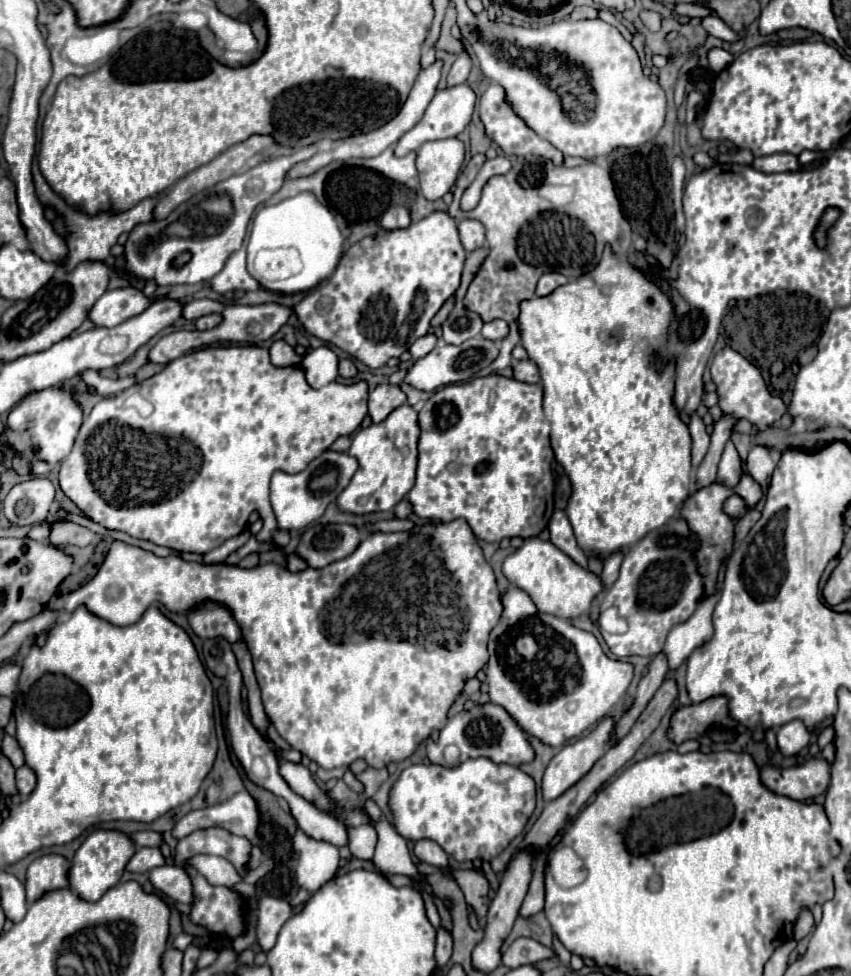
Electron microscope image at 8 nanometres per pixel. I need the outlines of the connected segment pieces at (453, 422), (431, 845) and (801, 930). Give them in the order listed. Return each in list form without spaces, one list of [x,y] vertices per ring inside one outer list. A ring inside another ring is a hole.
[[[490,374],[486,378],[474,378],[470,382],[464,384],[450,384],[444,386],[440,390],[436,390],[424,404],[424,408],[418,412],[418,424],[420,424],[420,442],[418,442],[418,470],[416,470],[416,484],[414,488],[408,492],[408,500],[412,504],[412,510],[416,516],[426,518],[426,520],[434,520],[434,522],[452,522],[456,518],[464,518],[474,536],[484,540],[484,542],[500,542],[502,538],[532,538],[538,536],[546,526],[548,526],[549,519],[555,510],[553,502],[554,480],[552,480],[552,458],[554,452],[550,448],[550,426],[544,420],[542,414],[542,386],[540,384],[524,384],[518,382],[514,378],[504,378],[498,374]],[[456,462],[462,466],[460,472],[450,472],[448,466]]]
[[[420,840],[414,844],[414,854],[418,856],[418,860],[438,866],[438,868],[446,868],[448,866],[448,854],[434,842],[434,840]]]
[[[802,908],[800,914],[798,914],[798,920],[794,922],[794,938],[800,940],[804,936],[808,936],[814,928],[814,918],[812,918],[812,912],[808,908]]]

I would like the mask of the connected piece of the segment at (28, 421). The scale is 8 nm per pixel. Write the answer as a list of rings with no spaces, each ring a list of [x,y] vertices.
[[[54,384],[50,388],[26,394],[10,410],[8,420],[6,420],[6,428],[16,432],[20,436],[20,440],[28,442],[34,456],[38,456],[38,460],[44,460],[48,464],[62,462],[70,454],[72,444],[74,444],[76,434],[78,434],[78,428],[84,420],[82,408],[78,406],[74,394],[76,394],[76,390],[68,390],[62,384]]]

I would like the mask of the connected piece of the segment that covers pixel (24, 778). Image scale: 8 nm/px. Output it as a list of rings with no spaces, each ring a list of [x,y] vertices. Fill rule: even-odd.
[[[26,764],[16,770],[16,788],[22,798],[26,798],[36,788],[36,774]]]

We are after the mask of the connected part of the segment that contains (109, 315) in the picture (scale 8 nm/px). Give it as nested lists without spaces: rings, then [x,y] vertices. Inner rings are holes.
[[[126,286],[118,290],[108,290],[90,310],[90,320],[96,326],[112,328],[138,314],[142,314],[154,300],[148,298],[142,290]]]

